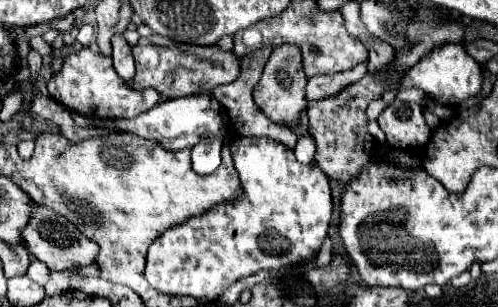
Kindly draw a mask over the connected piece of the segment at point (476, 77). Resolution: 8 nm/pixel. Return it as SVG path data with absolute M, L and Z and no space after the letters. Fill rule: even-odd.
M441 44L439 48L433 48L427 56L423 56L409 72L401 78L399 88L419 88L429 98L433 98L439 104L455 106L465 98L475 96L481 90L481 66L467 54L463 44Z

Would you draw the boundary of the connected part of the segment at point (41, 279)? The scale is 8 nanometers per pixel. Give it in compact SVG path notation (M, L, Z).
M33 260L31 266L29 266L29 270L27 270L27 276L33 282L37 282L39 286L45 286L49 282L49 278L51 278L51 270L47 268L47 264L43 264L39 260Z

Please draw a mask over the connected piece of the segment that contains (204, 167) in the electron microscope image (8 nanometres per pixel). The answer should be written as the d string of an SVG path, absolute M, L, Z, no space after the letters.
M211 138L211 140L201 140L199 144L193 146L191 150L191 164L193 170L199 172L199 176L207 176L211 172L215 172L221 164L221 148L223 148L223 140L219 138Z

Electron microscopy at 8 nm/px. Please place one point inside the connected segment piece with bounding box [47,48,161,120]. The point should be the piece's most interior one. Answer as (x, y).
(87, 83)

